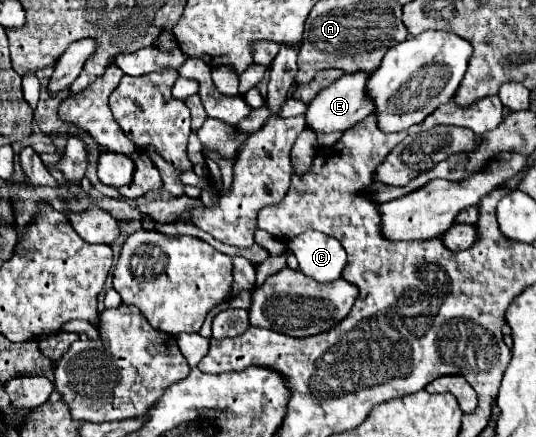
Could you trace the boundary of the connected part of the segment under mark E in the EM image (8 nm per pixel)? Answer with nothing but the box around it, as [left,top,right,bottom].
[305,71,375,133]

